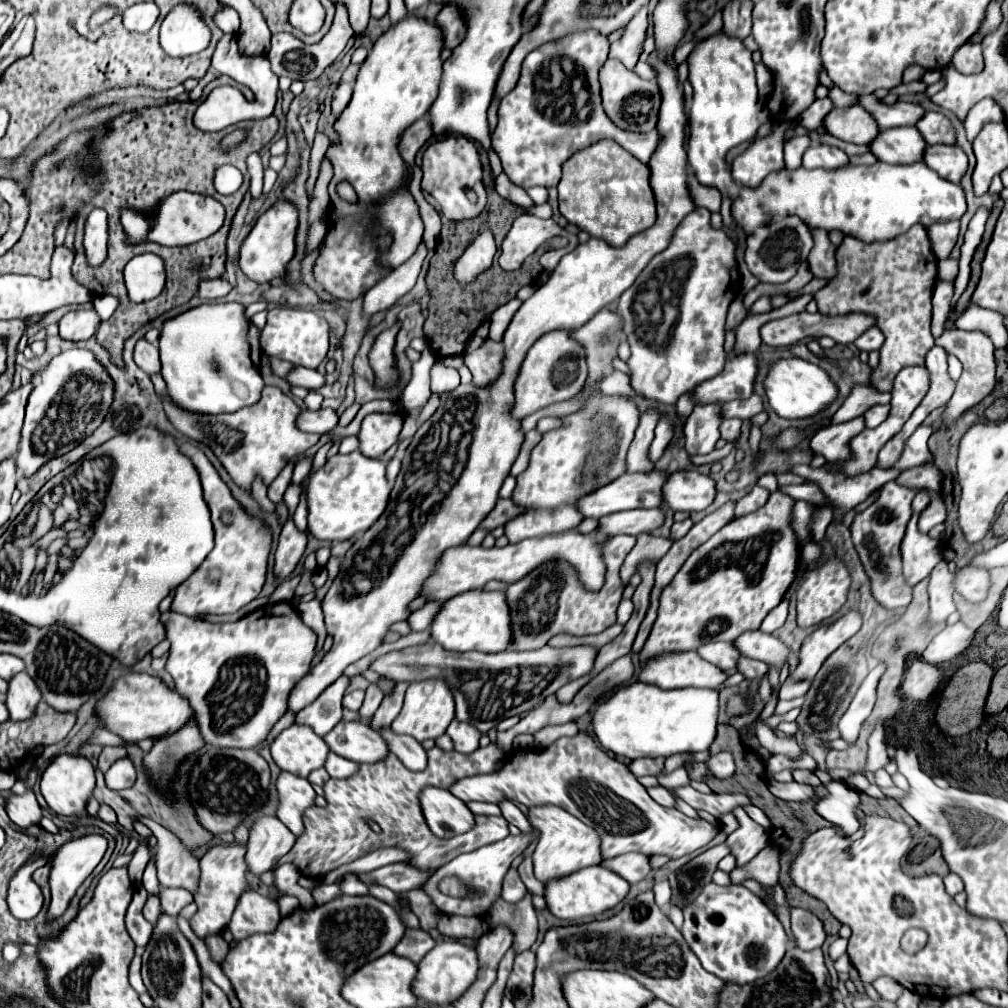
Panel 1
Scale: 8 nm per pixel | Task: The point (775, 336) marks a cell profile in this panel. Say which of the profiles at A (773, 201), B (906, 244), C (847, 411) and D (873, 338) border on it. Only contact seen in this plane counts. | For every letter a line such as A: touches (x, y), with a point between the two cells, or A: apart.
A: apart
B: touches (849, 313)
C: apart
D: touches (862, 333)

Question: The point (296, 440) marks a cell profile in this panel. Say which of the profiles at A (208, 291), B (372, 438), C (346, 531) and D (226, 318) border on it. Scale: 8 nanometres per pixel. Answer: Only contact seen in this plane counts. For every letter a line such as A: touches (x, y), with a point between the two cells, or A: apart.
A: apart
B: apart
C: apart
D: touches (214, 413)

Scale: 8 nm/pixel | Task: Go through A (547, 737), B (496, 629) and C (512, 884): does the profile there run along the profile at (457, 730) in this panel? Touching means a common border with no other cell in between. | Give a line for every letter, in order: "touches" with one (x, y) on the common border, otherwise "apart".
A: apart
B: apart
C: apart

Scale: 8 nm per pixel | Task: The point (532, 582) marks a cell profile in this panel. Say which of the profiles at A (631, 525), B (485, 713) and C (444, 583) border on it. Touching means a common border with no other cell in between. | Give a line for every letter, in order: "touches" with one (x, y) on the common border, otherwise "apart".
A: touches (621, 534)
B: touches (527, 650)
C: touches (574, 568)

